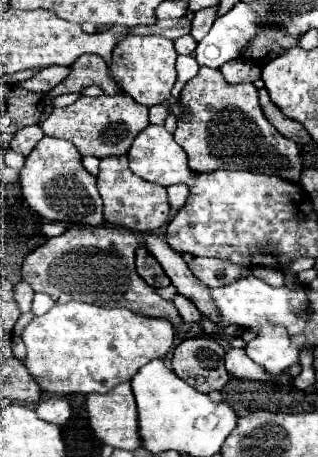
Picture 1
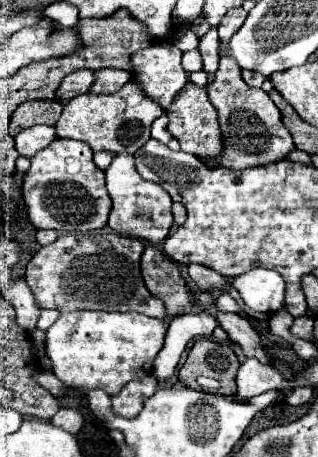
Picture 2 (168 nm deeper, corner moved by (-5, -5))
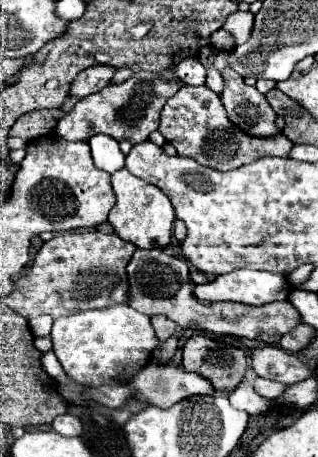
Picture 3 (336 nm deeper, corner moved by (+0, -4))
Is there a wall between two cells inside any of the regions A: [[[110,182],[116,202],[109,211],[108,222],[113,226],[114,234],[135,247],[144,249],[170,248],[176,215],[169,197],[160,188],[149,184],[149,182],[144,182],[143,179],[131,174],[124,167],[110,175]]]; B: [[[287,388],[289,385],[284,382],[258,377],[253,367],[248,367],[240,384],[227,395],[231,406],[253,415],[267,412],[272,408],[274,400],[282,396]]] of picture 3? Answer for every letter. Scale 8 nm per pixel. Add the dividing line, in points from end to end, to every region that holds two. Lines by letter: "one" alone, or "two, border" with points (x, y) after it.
A: one
B: two, border (258, 377), (253, 382), (253, 388), (263, 397), (273, 401)

